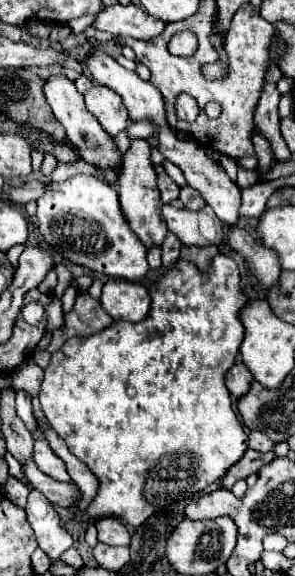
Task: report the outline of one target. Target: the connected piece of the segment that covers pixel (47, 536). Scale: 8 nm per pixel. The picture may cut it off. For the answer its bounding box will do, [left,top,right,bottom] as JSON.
[26,490,74,560]

